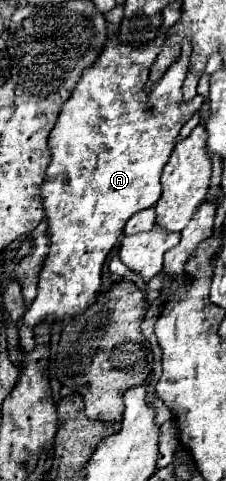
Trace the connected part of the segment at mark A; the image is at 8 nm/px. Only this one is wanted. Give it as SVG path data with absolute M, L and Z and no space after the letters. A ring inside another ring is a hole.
M163 30L153 40L151 46L141 48L139 52L121 44L117 38L107 40L101 52L101 60L85 68L79 84L71 92L73 96L65 102L61 116L49 134L51 162L45 170L45 180L41 184L41 202L49 224L47 234L51 238L51 244L49 244L49 254L39 272L37 296L29 306L29 310L25 312L25 320L19 326L19 346L25 352L31 352L35 346L33 328L39 322L45 322L49 318L55 322L63 318L77 318L81 312L85 312L85 308L89 308L89 304L93 304L93 300L97 300L103 284L101 270L107 254L123 234L127 220L133 214L155 206L155 202L159 200L161 196L159 178L175 146L179 130L203 104L201 95L196 95L189 102L183 102L181 98L181 84L187 74L189 48L191 48L187 40L183 42L181 58L169 66L165 76L153 88L145 90L149 68L155 62L155 56L161 52L161 48L163 48Z

